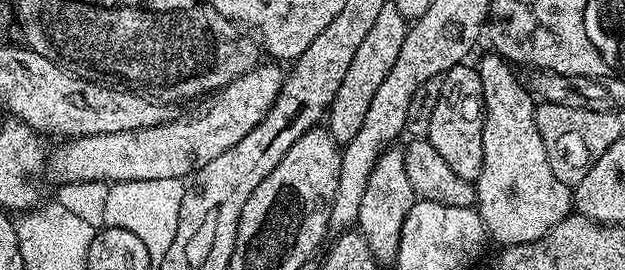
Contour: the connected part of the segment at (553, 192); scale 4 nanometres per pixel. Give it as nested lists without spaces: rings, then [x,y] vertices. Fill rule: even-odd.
[[[489,53],[484,55],[478,62],[478,70],[480,80],[484,86],[484,132],[482,133],[482,173],[474,180],[476,189],[475,210],[480,213],[480,220],[484,223],[485,232],[489,236],[492,235],[497,239],[497,244],[511,245],[514,243],[529,243],[535,239],[541,239],[551,227],[558,225],[562,220],[568,218],[574,207],[574,191],[573,188],[567,187],[562,181],[558,181],[558,177],[554,177],[554,169],[550,169],[550,165],[546,161],[546,145],[542,145],[542,133],[538,133],[538,125],[536,124],[536,109],[537,104],[532,103],[532,99],[528,96],[526,88],[520,84],[516,77],[513,64],[509,63],[502,55]]]

